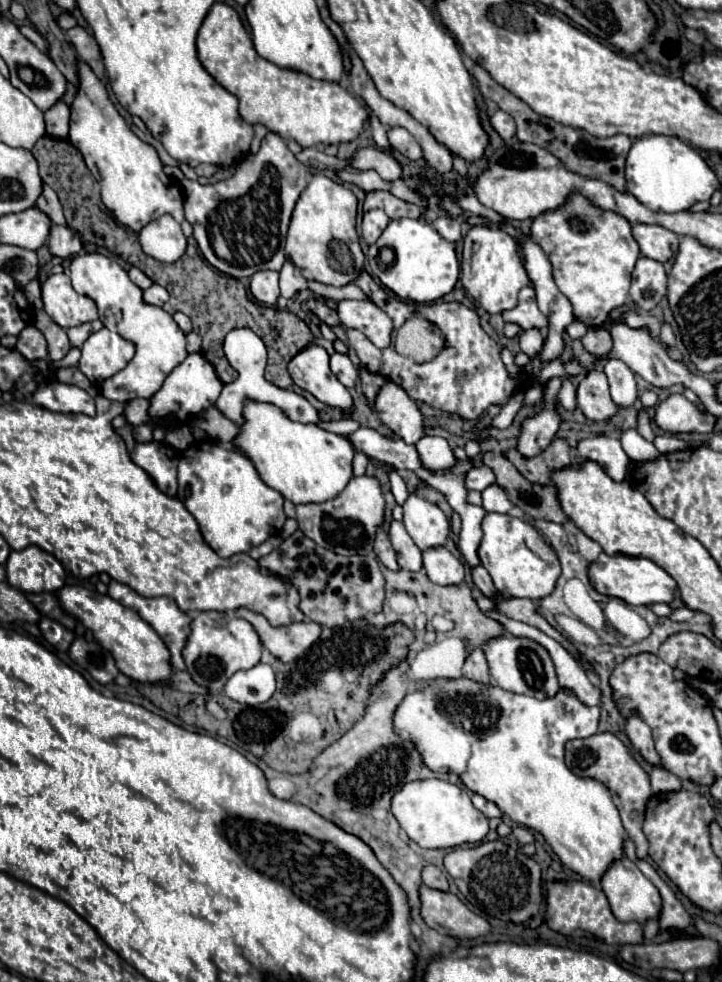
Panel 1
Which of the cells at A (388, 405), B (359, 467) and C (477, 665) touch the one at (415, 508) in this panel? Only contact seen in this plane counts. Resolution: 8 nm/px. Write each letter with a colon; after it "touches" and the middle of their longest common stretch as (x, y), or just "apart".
A: apart
B: apart
C: apart

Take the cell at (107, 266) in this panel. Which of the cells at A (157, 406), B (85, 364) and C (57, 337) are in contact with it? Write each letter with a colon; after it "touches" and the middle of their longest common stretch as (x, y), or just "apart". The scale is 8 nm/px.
A: touches (168, 375)
B: touches (124, 339)
C: apart

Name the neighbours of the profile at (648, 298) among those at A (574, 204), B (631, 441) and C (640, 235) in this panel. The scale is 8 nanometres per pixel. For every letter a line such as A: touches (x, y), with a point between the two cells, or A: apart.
A: touches (630, 278)
B: apart
C: touches (653, 259)

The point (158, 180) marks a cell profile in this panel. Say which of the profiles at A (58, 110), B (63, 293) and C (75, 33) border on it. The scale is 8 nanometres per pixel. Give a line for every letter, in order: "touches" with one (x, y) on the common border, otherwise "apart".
A: touches (68, 123)
B: apart
C: touches (91, 68)

